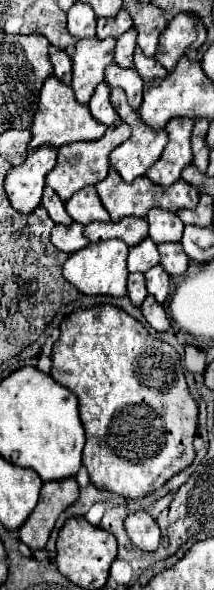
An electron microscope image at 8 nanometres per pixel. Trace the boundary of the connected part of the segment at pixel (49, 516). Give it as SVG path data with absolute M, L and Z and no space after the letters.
M76 478L46 482L40 490L40 500L28 520L20 526L18 536L30 550L42 550L54 528L56 518L78 498Z

